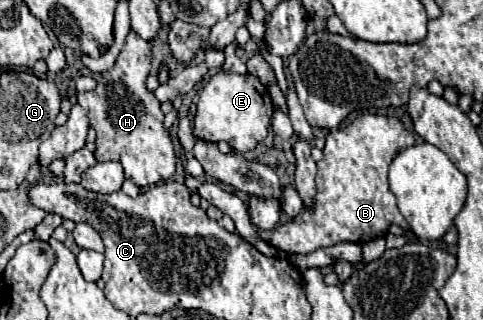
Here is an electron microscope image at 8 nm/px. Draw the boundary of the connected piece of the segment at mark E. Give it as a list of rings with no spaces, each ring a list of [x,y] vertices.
[[[219,70],[209,78],[209,82],[199,92],[197,114],[193,120],[193,134],[205,142],[227,142],[237,152],[253,150],[265,136],[271,126],[273,102],[267,88],[251,74],[235,74]]]

